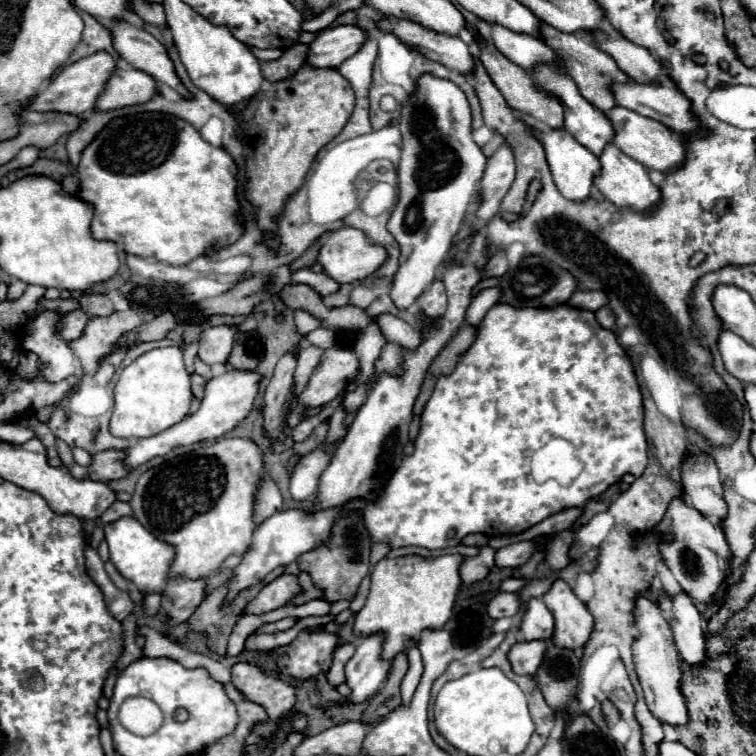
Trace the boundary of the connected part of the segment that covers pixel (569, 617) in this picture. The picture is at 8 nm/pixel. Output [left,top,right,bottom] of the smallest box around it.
[543,580,595,650]

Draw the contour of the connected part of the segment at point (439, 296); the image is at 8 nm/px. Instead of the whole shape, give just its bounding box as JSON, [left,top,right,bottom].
[417,280,447,316]

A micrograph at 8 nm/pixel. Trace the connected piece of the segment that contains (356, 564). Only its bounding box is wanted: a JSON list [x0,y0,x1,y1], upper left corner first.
[299,514,371,602]

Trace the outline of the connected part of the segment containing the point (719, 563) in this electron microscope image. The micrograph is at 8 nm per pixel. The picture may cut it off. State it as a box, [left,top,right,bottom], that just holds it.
[657,500,731,604]

